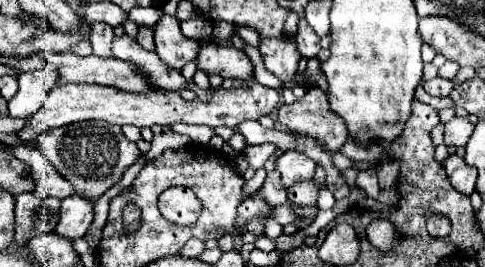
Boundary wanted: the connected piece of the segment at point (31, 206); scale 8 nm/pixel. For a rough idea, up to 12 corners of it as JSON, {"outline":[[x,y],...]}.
{"outline":[[16,198],[16,242],[52,232],[58,198]]}

